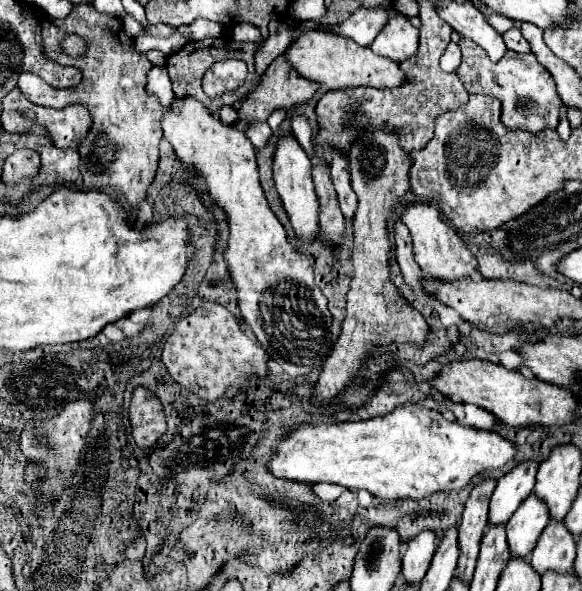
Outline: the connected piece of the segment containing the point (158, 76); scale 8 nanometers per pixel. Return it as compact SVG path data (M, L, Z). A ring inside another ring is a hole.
M156 66L156 68L152 68L152 70L148 72L146 92L148 92L150 96L158 98L164 108L172 108L172 104L176 102L176 96L174 96L174 92L172 92L172 82L170 82L170 78L168 78L166 68Z

